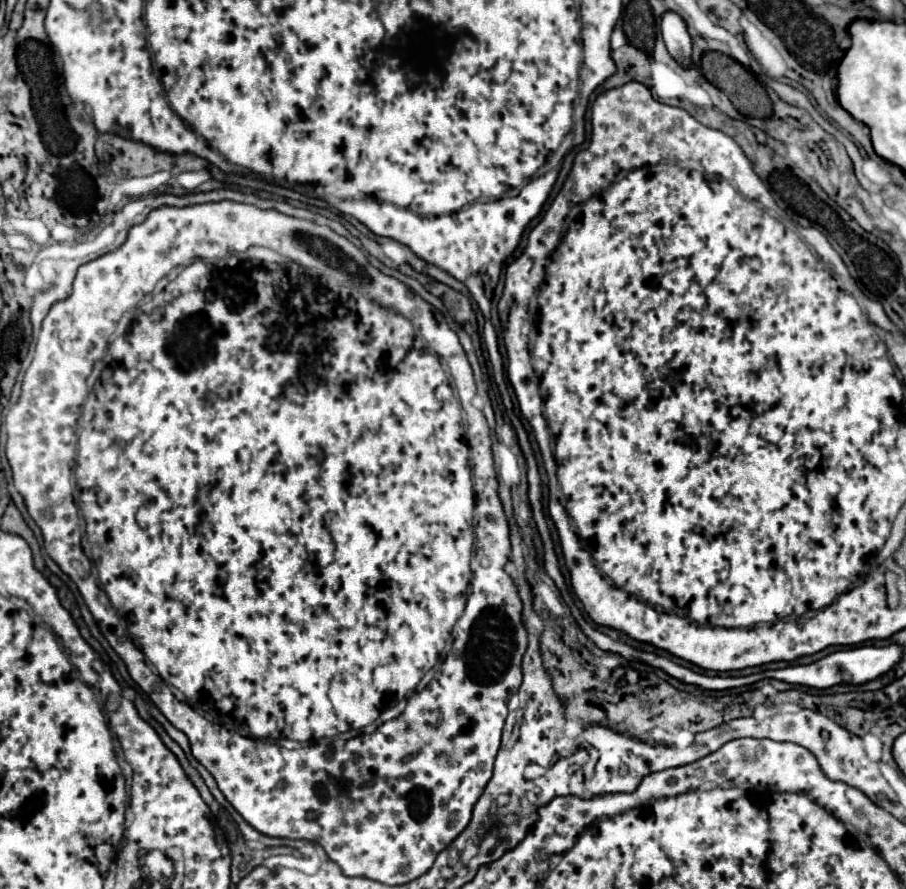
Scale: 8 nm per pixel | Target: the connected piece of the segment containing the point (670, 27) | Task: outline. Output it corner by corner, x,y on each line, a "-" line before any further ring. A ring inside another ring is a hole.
667,11
661,21
661,33
671,57
679,65
689,67
691,65
691,37
687,33
685,21
677,13

